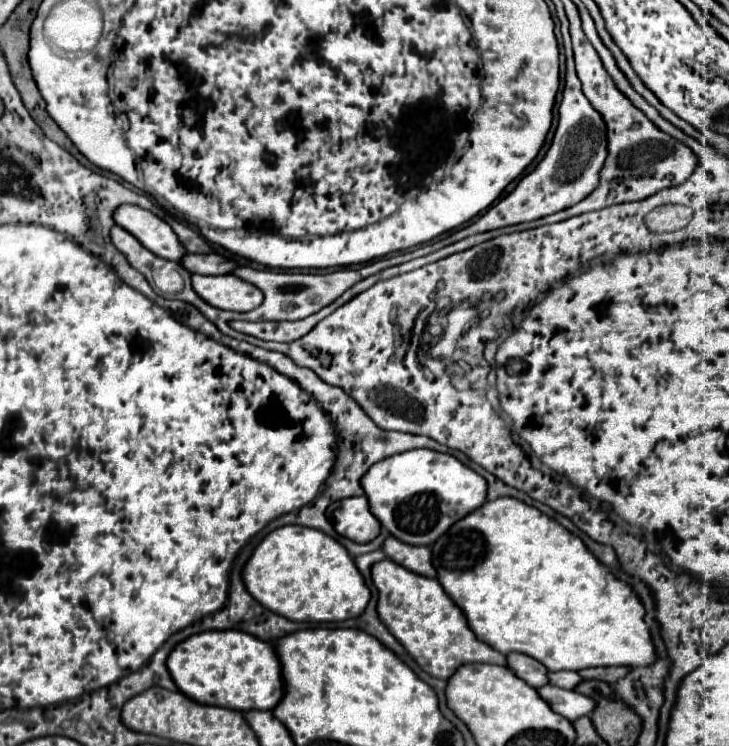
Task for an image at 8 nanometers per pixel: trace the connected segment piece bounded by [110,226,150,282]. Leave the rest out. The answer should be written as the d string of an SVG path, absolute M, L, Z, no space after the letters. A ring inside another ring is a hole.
M112 226L110 236L112 236L112 244L128 258L128 264L132 268L140 270L146 276L146 280L150 282L150 260L148 260L150 252L132 234L128 234L120 226Z

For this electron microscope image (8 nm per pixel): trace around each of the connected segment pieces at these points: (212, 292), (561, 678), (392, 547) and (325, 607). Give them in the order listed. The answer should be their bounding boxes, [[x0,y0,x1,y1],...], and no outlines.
[[192,274,264,312],[548,672,582,690],[382,536,436,578],[242,526,370,622]]

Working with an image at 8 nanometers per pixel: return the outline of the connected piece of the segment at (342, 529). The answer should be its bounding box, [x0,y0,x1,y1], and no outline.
[330,496,380,542]

